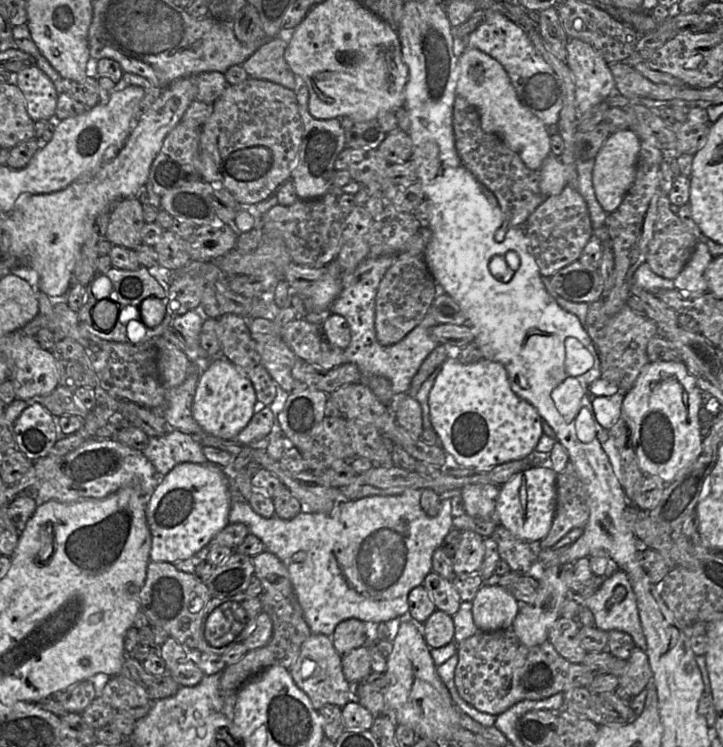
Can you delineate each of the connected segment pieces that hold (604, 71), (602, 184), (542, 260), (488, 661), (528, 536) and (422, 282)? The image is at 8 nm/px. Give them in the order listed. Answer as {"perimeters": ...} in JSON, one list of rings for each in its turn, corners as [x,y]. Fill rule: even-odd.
{"perimeters":[[[[569,39],[566,64],[575,82],[578,115],[585,114],[615,91],[609,64],[589,44]]],[[[631,129],[618,131],[609,135],[594,159],[593,188],[599,204],[607,214],[619,207],[634,182],[640,144],[640,138]]],[[[567,185],[560,194],[547,197],[529,216],[525,231],[530,252],[541,276],[549,278],[558,270],[579,260],[583,249],[593,237],[594,228],[586,201],[577,190]]],[[[511,628],[478,632],[457,644],[457,655],[454,684],[458,694],[470,706],[493,715],[523,700],[542,700],[575,687],[587,687],[595,677],[582,663],[572,663],[562,657],[549,640],[529,647],[520,642]]],[[[549,464],[525,468],[514,474],[500,487],[496,500],[495,517],[500,525],[515,537],[537,544],[550,531],[556,509],[557,473]]],[[[407,252],[397,254],[382,277],[376,294],[375,332],[378,342],[383,346],[399,342],[422,321],[437,293],[438,285],[423,255]]]]}

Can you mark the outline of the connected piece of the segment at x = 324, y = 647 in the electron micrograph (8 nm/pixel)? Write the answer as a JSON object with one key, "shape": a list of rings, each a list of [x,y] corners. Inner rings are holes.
{"shape":[[[312,633],[303,642],[299,655],[289,669],[295,682],[310,699],[313,707],[319,710],[327,704],[344,707],[353,700],[353,686],[346,681],[342,670],[342,656],[333,646],[331,637]]]}

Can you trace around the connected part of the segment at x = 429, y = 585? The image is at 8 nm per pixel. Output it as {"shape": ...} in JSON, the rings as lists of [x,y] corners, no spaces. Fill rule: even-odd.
{"shape":[[[431,571],[425,577],[422,585],[428,591],[436,609],[450,616],[457,613],[462,600],[451,579],[446,579]]]}

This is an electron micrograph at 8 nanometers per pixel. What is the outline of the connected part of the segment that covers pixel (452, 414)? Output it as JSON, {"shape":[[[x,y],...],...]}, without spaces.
{"shape":[[[448,357],[439,367],[438,375],[428,397],[430,422],[441,441],[441,447],[450,453],[460,467],[488,469],[514,460],[524,460],[543,435],[542,418],[536,408],[513,392],[505,366],[499,362],[481,359],[462,363]]]}

